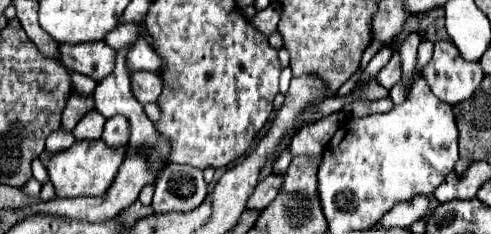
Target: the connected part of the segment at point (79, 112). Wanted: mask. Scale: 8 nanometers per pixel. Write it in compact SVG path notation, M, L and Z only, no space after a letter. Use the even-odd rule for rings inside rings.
M75 92L71 94L65 110L63 110L63 128L65 132L71 132L75 124L89 112L93 110L93 98L91 96L77 96Z

